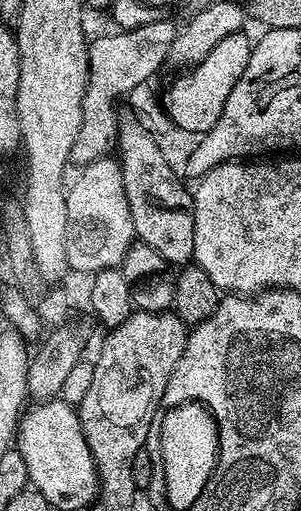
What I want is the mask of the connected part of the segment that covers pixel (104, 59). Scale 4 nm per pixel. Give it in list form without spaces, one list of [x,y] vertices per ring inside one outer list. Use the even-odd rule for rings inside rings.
[[[153,19],[143,27],[117,31],[111,35],[103,35],[88,44],[88,75],[85,98],[82,100],[81,130],[74,140],[70,151],[69,163],[82,169],[84,166],[103,156],[108,156],[118,144],[118,110],[114,102],[126,96],[139,83],[150,82],[153,75],[166,64],[169,49],[178,33],[178,24],[169,19]]]

